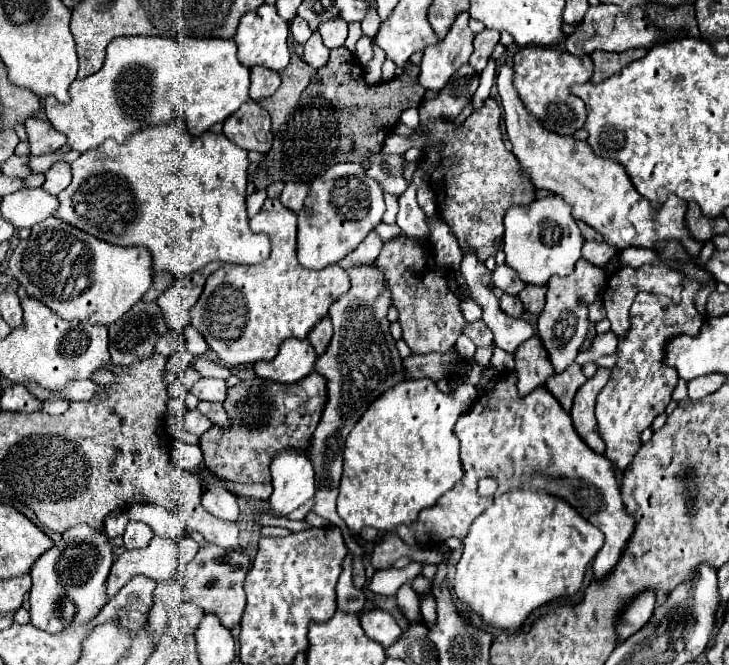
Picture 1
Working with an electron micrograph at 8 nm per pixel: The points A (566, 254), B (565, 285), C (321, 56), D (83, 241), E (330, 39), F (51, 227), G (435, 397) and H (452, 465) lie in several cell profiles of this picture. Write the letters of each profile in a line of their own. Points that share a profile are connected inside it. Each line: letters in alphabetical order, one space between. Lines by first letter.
A
B
C
D F
E
G H

